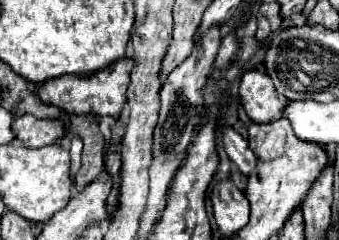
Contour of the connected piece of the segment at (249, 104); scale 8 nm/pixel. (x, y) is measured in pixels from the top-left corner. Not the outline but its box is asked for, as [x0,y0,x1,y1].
[238,70,288,124]

